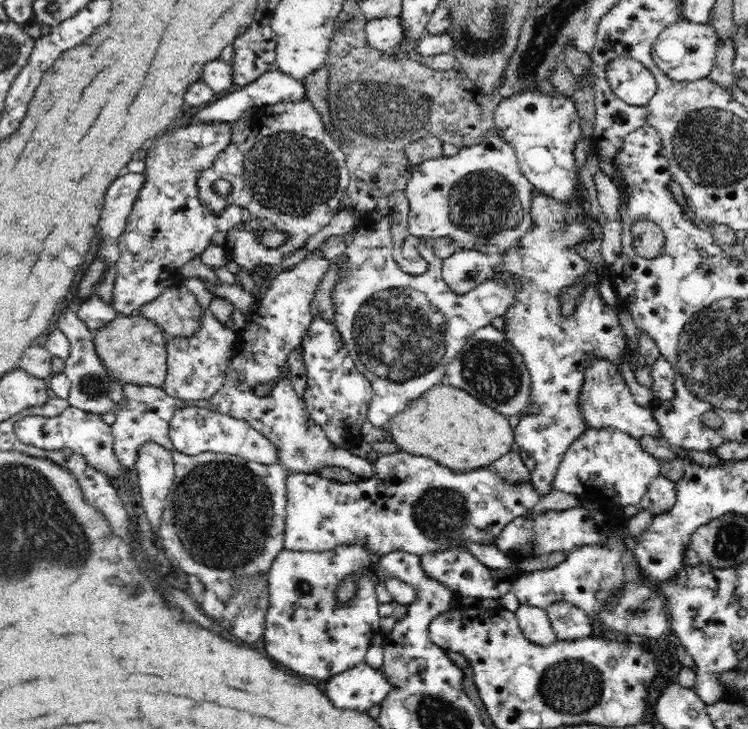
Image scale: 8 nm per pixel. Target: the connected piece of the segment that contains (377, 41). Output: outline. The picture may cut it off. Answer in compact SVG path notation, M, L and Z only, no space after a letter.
M401 16L380 18L365 22L365 37L370 46L386 52L393 52L400 40L404 40L404 25Z

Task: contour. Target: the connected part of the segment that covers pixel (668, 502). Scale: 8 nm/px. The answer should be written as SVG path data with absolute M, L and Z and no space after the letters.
M659 474L652 480L638 507L649 510L655 517L668 512L674 506L676 498L675 483Z

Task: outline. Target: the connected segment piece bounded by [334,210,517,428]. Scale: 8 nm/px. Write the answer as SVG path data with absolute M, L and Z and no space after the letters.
M378 210L366 214L356 228L352 245L348 246L346 260L340 262L341 282L334 292L334 324L341 332L357 369L372 383L373 397L367 410L367 420L376 427L385 428L398 412L408 406L406 402L420 398L428 388L440 384L448 363L460 353L468 338L480 327L490 325L496 316L503 316L508 306L512 305L515 301L512 290L517 287L514 274L512 278L508 278L500 272L494 273L487 282L477 288L458 296L442 277L443 260L434 254L435 239L420 238L416 246L428 262L426 272L420 276L410 276L400 268L392 257L392 240L390 218L379 214Z

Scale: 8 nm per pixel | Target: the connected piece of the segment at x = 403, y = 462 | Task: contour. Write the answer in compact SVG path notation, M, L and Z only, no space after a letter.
M400 450L392 454L379 454L372 465L376 474L370 478L360 477L360 482L336 482L322 478L313 471L299 471L287 476L284 549L320 552L332 550L342 543L363 546L366 541L364 548L378 555L400 550L422 556L448 547L467 550L468 541L494 545L503 528L514 518L525 515L540 499L528 480L511 486L509 482L501 480L491 466L456 474L430 458L410 456Z

